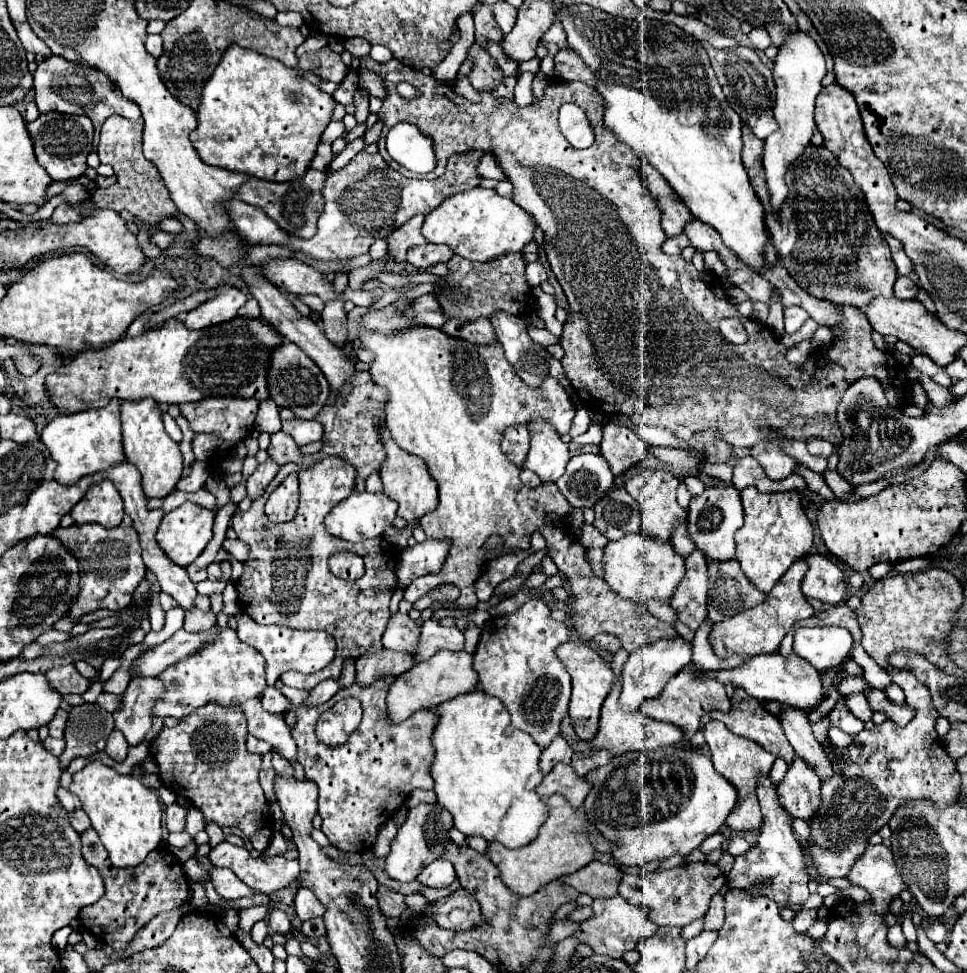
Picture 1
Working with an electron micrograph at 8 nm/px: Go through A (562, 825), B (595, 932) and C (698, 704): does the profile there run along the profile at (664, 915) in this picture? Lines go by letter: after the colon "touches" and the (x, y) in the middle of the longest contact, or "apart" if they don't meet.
A: apart
B: touches (633, 904)
C: apart

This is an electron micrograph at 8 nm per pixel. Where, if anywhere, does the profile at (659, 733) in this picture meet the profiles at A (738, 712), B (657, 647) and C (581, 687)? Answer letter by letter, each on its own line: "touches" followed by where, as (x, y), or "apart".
A: apart
B: touches (620, 706)
C: touches (600, 710)

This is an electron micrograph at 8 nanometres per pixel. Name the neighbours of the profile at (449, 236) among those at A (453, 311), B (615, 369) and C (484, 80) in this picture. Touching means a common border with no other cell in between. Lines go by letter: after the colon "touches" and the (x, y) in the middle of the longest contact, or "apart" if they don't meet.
A: touches (486, 261)
B: touches (525, 211)
C: apart

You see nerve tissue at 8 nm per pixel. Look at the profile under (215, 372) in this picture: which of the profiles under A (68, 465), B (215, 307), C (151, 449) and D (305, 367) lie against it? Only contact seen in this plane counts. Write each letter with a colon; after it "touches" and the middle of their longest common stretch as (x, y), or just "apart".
A: touches (92, 408)
B: touches (206, 327)
C: touches (143, 399)
D: touches (267, 368)

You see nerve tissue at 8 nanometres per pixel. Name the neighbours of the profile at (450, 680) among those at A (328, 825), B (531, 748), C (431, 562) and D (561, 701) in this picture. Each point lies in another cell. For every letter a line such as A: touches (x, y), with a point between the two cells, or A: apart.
A: touches (404, 719)
B: touches (455, 697)
C: apart
D: touches (475, 671)

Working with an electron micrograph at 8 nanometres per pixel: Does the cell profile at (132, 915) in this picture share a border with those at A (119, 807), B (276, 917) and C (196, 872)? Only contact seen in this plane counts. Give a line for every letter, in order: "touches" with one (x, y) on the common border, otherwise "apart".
A: touches (108, 853)
B: apart
C: touches (184, 872)

